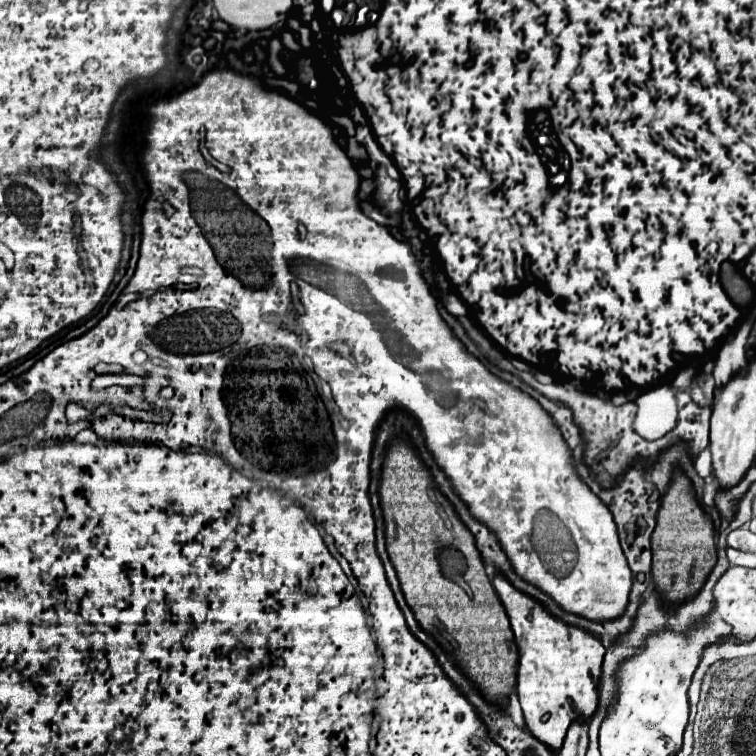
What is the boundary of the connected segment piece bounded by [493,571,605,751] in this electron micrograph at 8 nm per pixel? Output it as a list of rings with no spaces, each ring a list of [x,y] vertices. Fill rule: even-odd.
[[[499,571],[493,575],[493,587],[505,605],[519,649],[517,695],[523,707],[525,725],[539,741],[557,751],[577,715],[591,717],[597,709],[597,683],[605,647],[599,637],[553,617],[537,599],[515,589]]]

